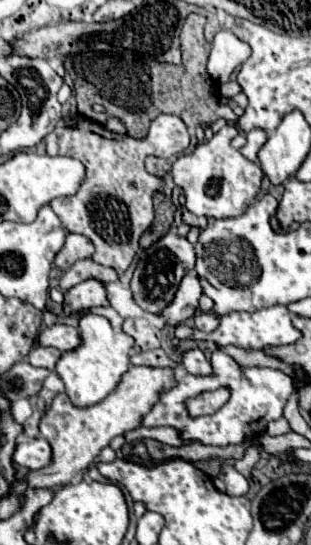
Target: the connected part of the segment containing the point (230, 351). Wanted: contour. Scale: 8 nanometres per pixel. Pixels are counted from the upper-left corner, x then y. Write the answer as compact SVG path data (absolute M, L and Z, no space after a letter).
M218 347L218 349L222 349L226 355L234 357L240 365L270 365L270 367L278 367L278 369L282 369L284 373L292 375L290 367L286 367L284 363L280 363L280 361L274 359L274 357L264 355L262 351L242 351L242 347Z

